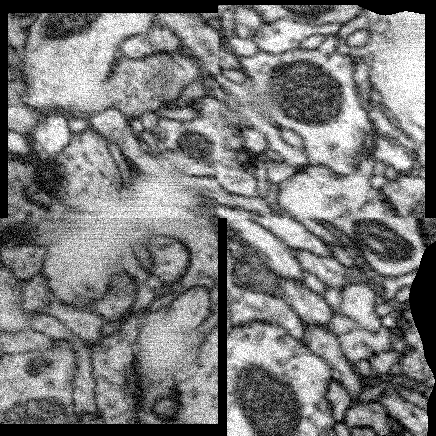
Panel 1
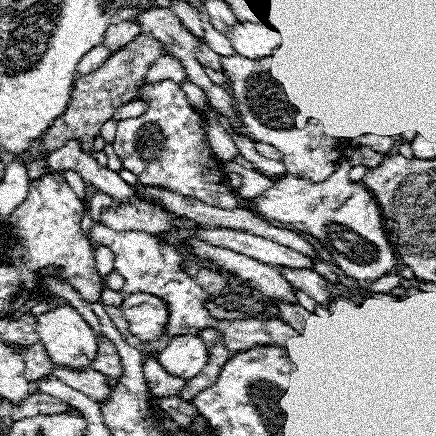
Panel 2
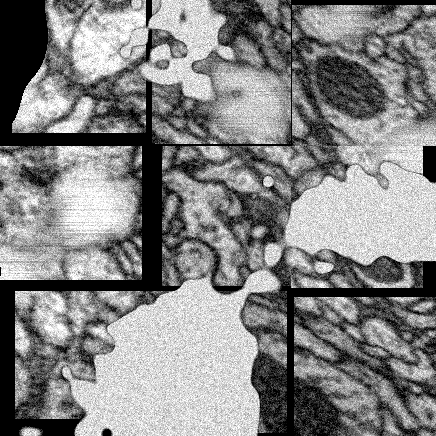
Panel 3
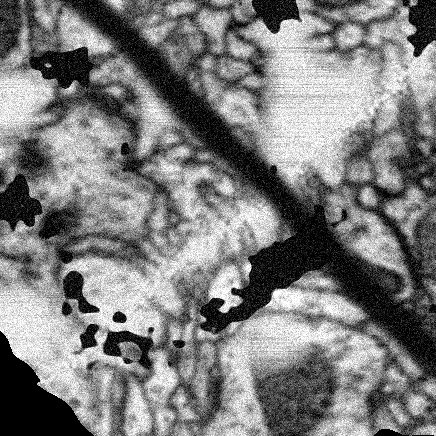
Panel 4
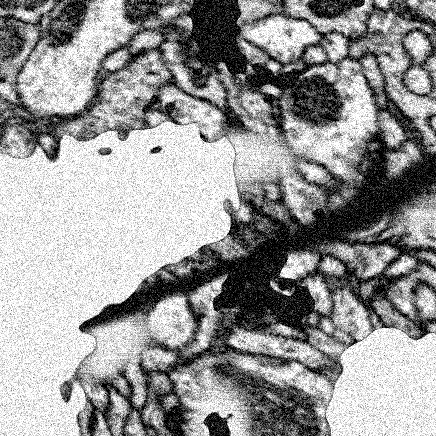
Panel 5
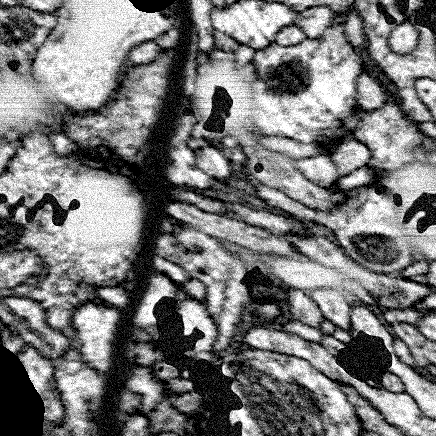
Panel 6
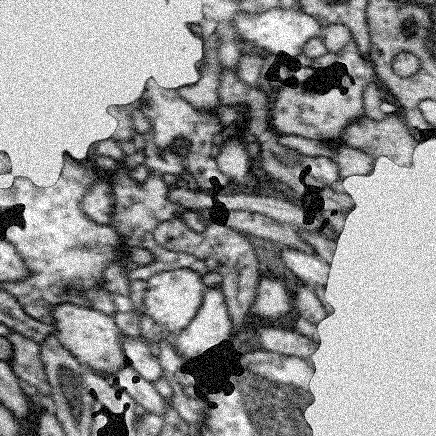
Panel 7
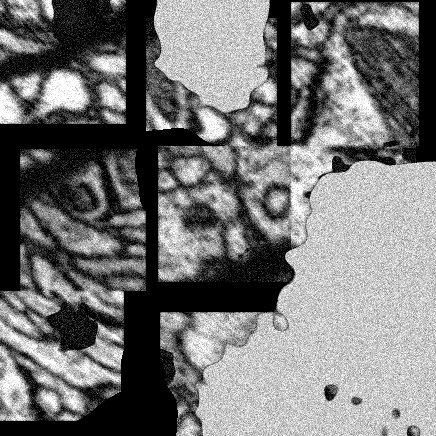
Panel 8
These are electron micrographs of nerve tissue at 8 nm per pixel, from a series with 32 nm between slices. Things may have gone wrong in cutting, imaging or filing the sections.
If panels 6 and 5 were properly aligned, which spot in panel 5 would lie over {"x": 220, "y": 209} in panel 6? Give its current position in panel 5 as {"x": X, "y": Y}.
{"x": 248, "y": 241}

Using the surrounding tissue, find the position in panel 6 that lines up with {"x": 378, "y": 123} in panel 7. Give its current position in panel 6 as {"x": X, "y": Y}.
{"x": 373, "y": 107}

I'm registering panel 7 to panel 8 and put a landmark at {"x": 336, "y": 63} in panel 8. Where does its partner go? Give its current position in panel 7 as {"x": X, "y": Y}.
{"x": 228, "y": 406}

